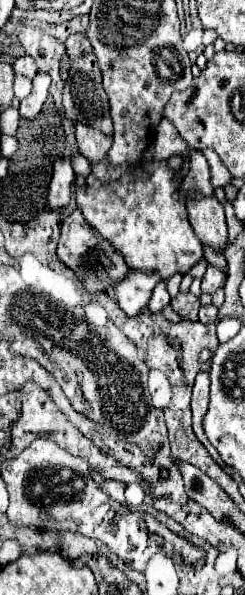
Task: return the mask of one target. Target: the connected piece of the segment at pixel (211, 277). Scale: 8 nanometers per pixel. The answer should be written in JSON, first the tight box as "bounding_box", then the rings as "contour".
{"bounding_box":[201,265,225,295],"contour":[[[209,265],[207,271],[205,271],[205,277],[203,277],[203,283],[201,283],[201,291],[211,295],[211,293],[215,293],[219,287],[223,287],[223,283],[225,283],[225,273],[223,273],[221,269]]]}

